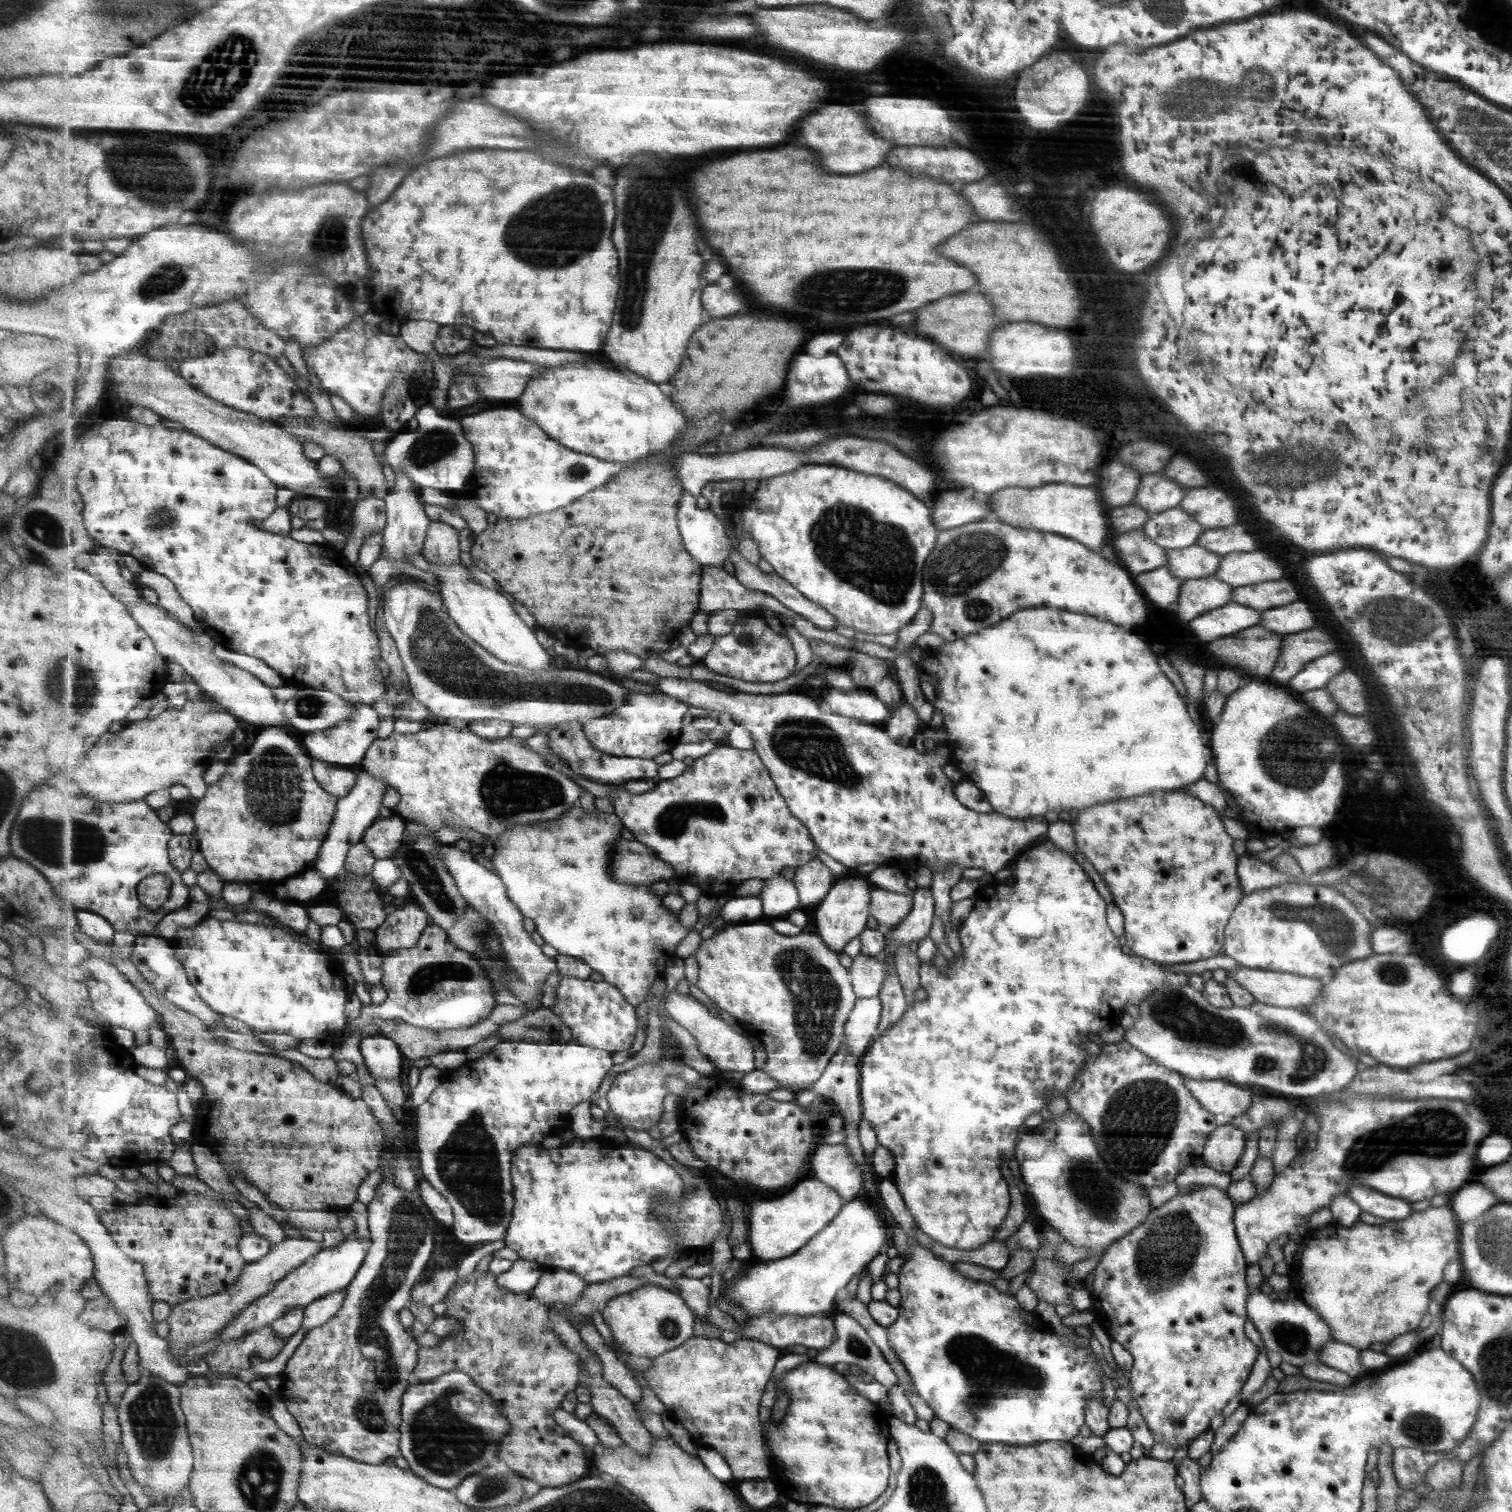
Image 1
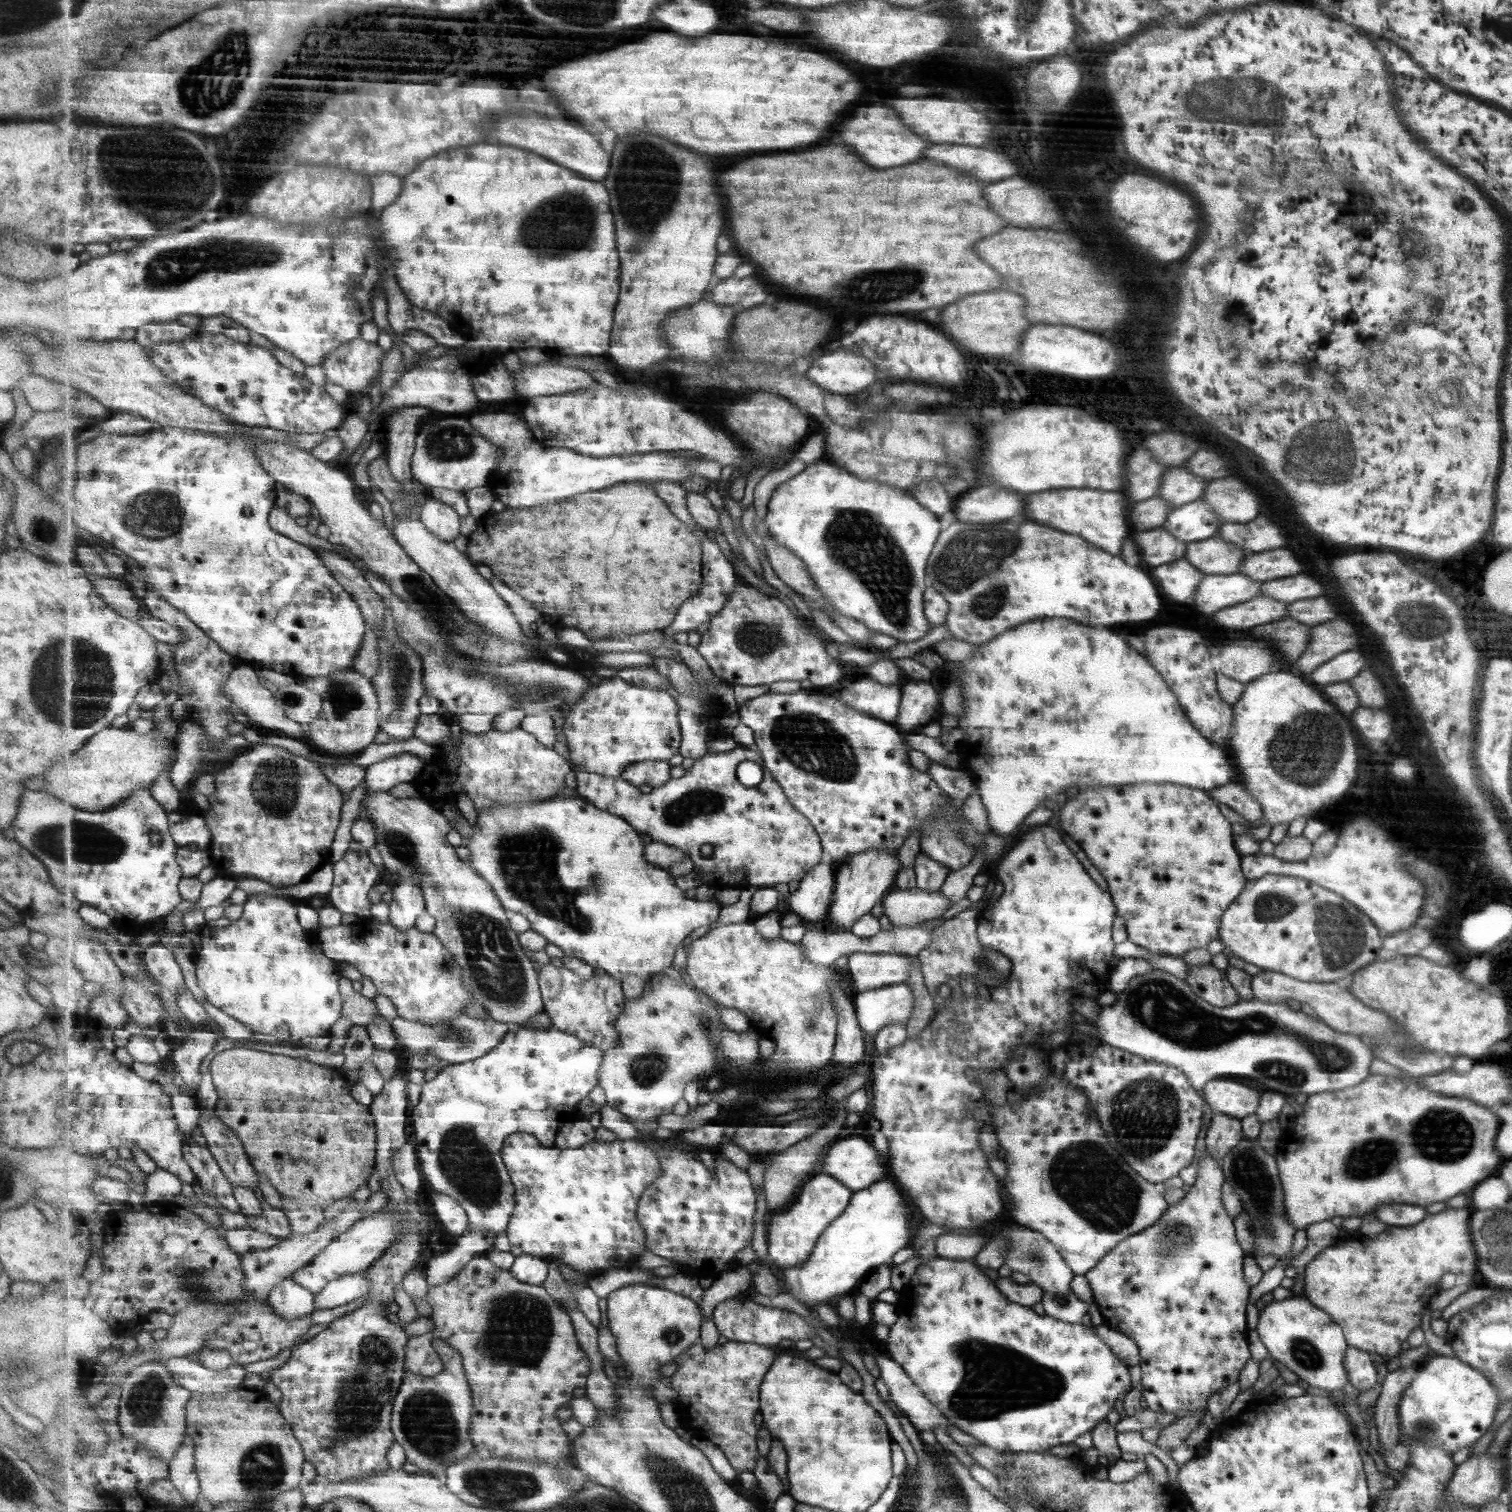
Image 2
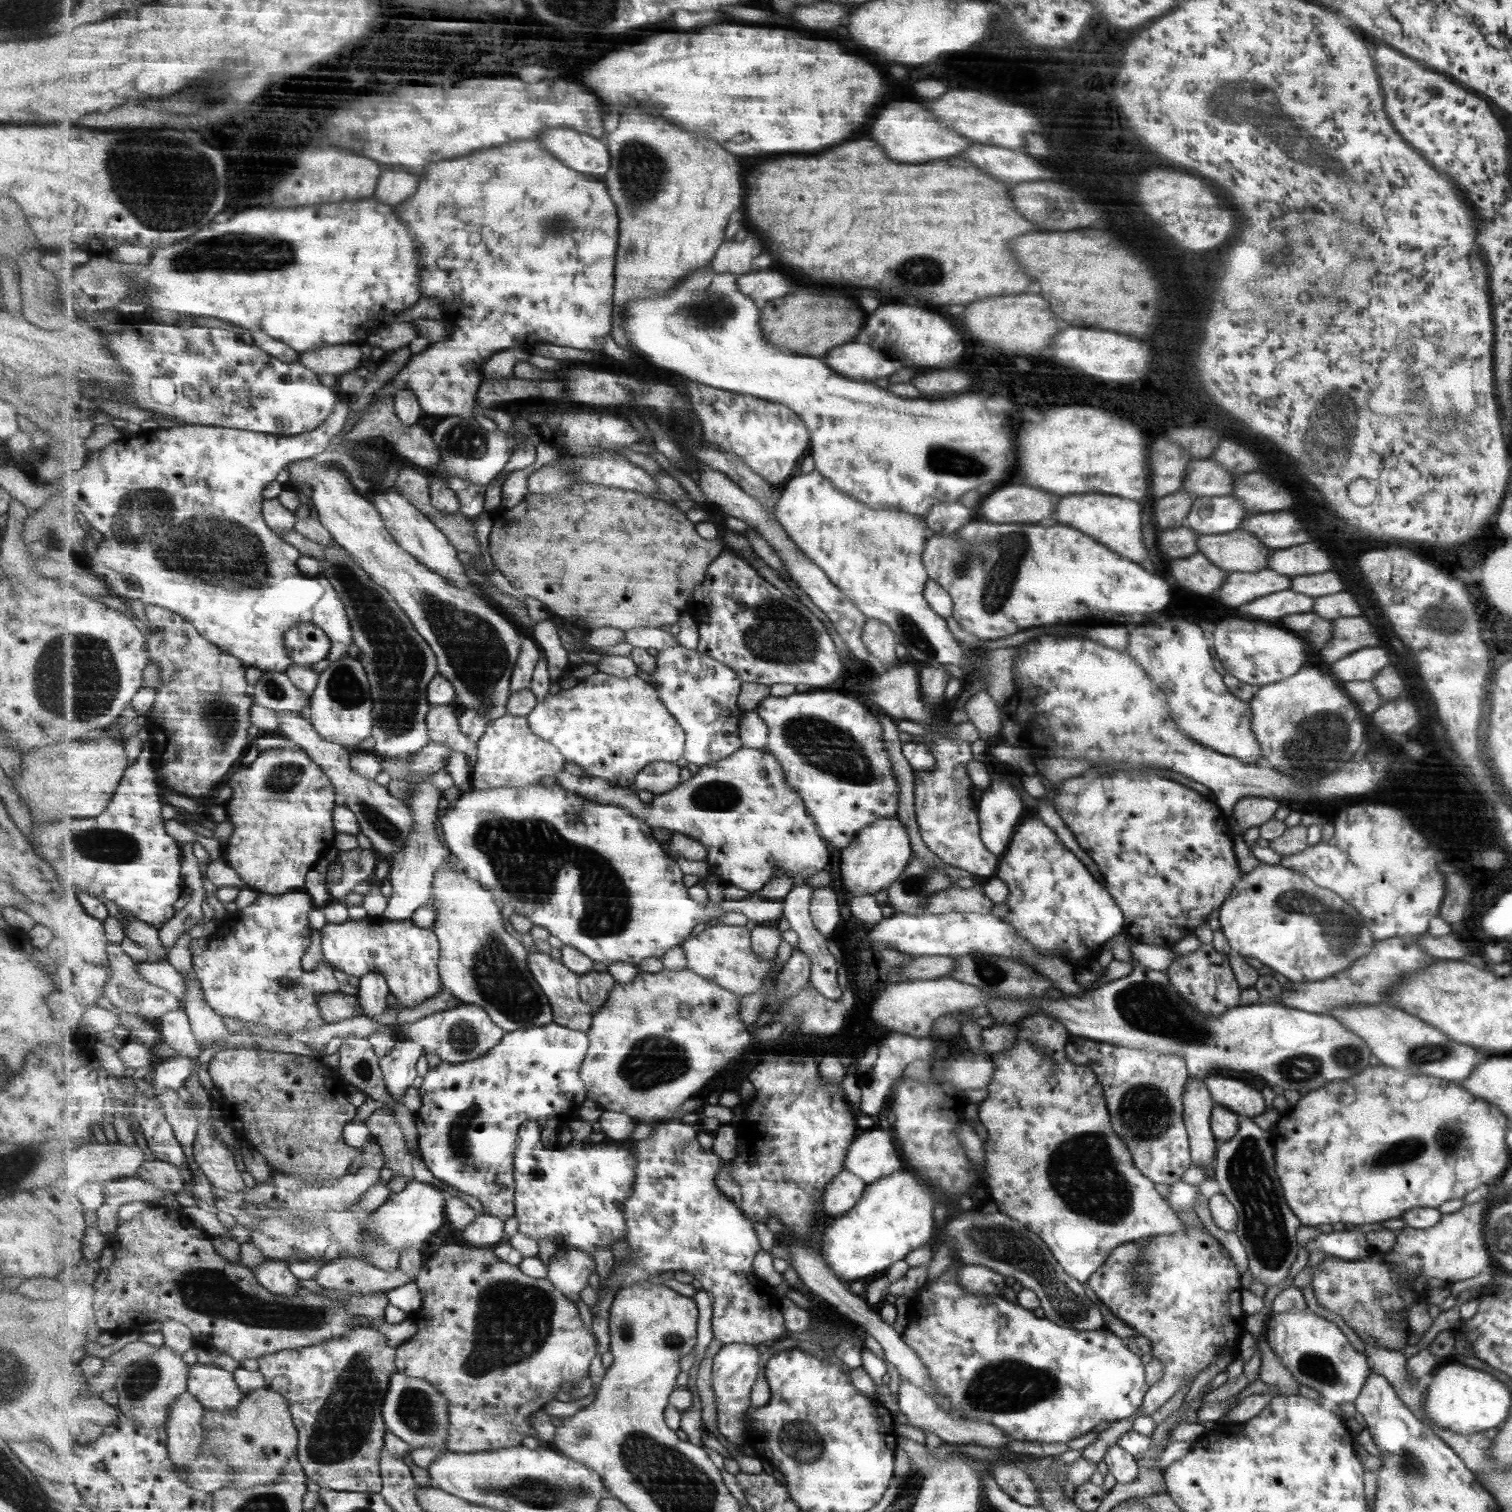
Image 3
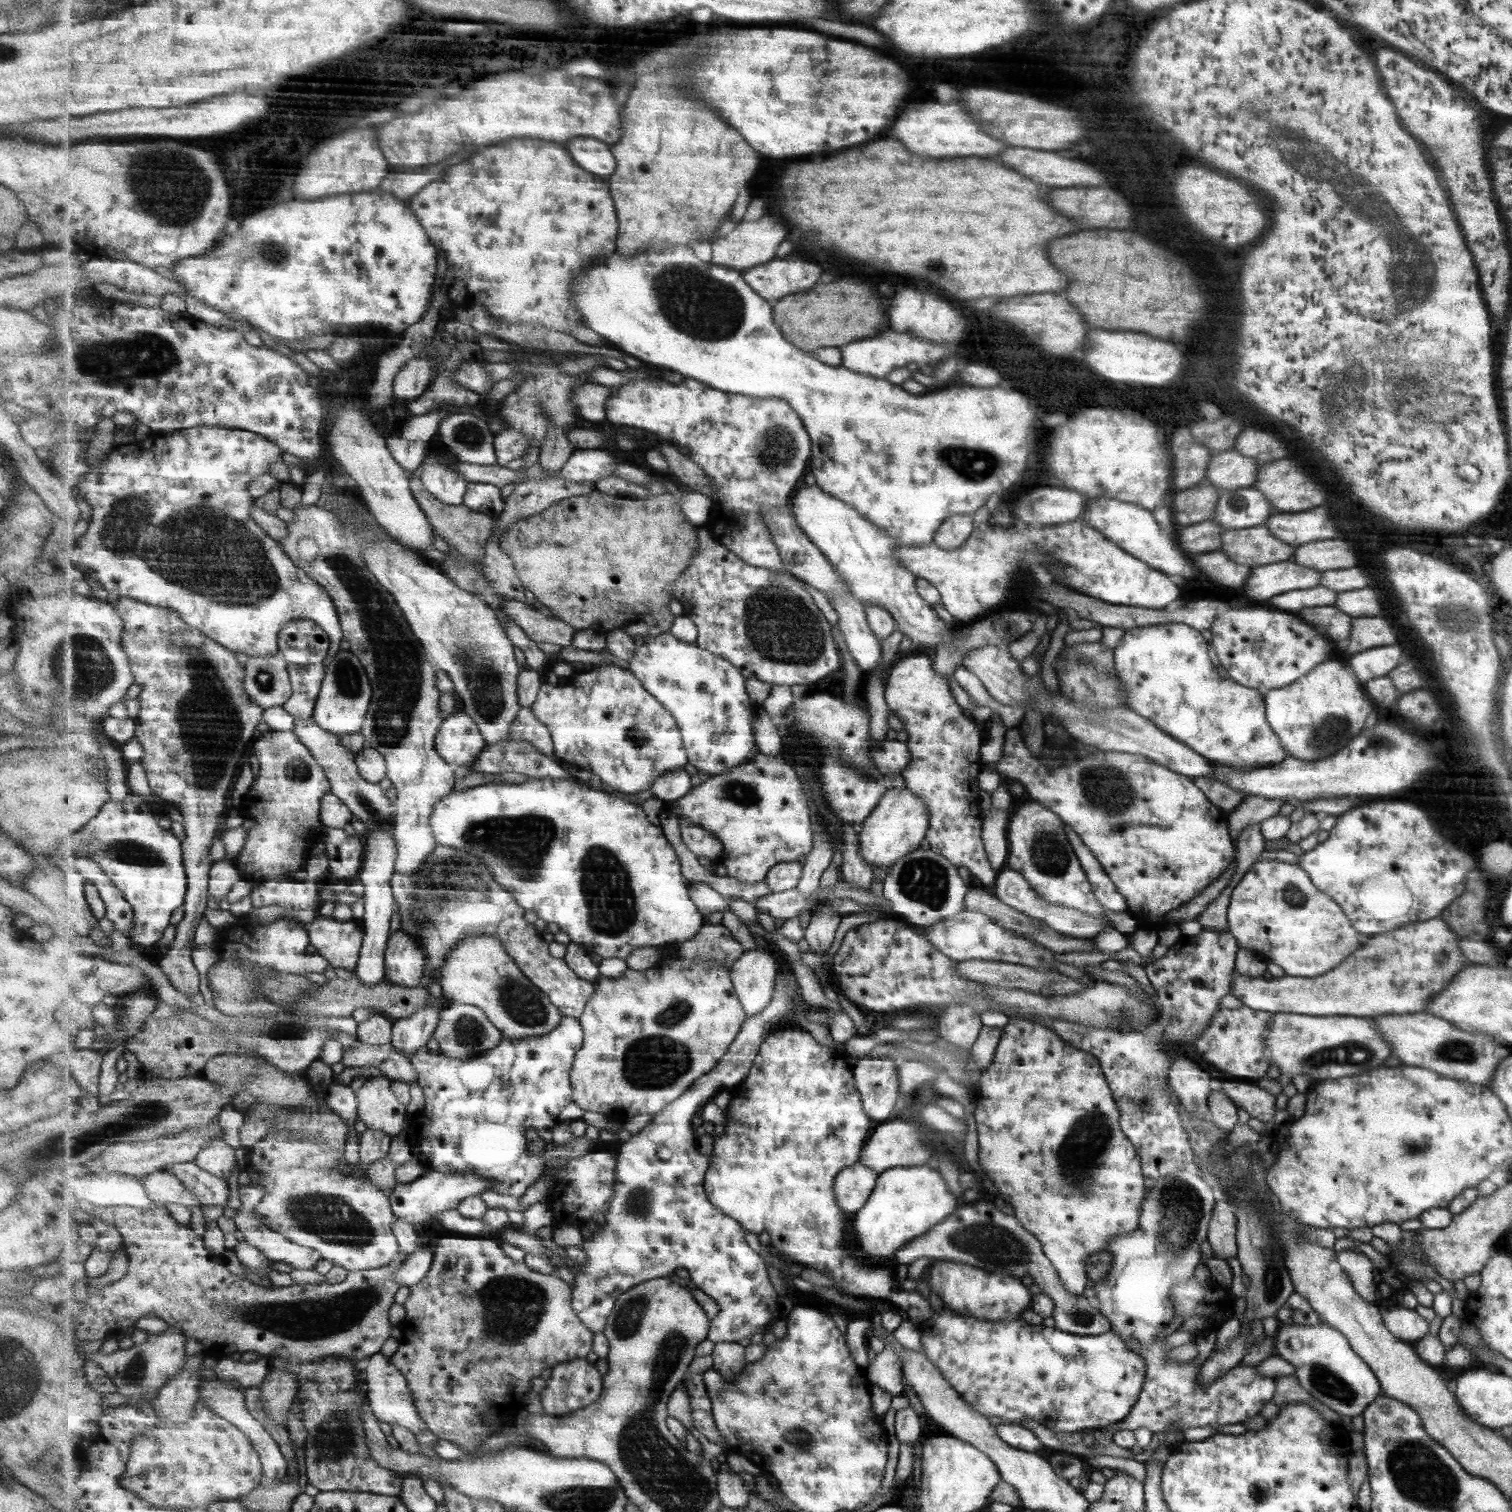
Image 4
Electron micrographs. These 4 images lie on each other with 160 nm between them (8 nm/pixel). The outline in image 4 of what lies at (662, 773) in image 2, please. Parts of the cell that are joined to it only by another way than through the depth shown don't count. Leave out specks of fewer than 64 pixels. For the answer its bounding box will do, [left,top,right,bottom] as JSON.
[650,769,693,803]

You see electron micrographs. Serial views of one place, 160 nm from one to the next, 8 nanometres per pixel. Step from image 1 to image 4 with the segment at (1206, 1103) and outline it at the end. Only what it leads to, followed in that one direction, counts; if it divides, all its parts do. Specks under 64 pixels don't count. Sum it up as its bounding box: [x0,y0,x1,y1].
[1215,1082,1276,1122]

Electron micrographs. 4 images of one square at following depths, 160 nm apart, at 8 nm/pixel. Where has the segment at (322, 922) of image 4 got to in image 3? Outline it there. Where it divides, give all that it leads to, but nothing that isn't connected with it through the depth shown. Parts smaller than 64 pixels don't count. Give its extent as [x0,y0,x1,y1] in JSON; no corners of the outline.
[321,916,444,1008]

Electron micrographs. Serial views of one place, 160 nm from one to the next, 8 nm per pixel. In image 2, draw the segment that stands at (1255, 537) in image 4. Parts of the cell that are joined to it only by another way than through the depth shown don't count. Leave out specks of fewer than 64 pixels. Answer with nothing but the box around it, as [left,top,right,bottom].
[1183,536,1246,575]

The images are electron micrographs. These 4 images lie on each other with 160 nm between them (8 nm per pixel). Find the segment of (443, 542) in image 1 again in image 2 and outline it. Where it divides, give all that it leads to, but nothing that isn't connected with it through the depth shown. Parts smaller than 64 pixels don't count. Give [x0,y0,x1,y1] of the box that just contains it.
[420,498,461,542]

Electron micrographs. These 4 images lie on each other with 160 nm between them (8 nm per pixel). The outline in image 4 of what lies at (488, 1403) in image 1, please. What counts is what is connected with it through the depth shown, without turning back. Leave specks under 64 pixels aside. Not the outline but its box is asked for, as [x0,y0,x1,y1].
[364,1352,428,1435]

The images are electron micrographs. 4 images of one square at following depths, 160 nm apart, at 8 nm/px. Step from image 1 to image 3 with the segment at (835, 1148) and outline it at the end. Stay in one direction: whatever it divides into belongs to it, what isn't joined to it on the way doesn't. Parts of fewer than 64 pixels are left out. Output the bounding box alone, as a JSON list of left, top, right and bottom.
[846,1130,901,1184]

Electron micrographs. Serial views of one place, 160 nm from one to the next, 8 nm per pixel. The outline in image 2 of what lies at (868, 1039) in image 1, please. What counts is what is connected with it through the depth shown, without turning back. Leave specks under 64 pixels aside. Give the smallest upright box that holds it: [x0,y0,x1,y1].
[853,983,912,1035]

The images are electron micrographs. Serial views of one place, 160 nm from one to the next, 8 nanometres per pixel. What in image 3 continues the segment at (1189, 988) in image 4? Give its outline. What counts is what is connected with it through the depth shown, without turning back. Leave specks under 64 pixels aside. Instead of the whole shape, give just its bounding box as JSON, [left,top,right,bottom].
[1065,944,1241,1184]

